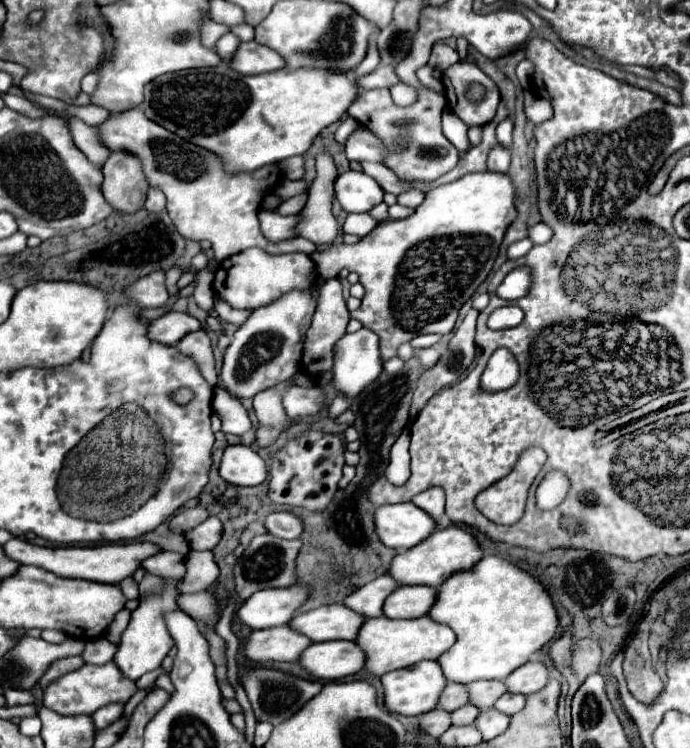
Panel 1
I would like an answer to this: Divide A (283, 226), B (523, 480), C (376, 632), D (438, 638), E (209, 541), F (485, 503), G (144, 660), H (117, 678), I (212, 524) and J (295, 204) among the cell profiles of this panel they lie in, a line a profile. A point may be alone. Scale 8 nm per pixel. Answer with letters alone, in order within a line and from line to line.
A
B F
C D
E I
G
H
J

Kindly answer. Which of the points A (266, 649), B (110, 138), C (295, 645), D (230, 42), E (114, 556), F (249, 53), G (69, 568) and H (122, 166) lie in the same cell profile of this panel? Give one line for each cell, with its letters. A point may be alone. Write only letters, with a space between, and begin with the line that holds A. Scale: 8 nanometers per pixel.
A C
B
D
E G
F
H

